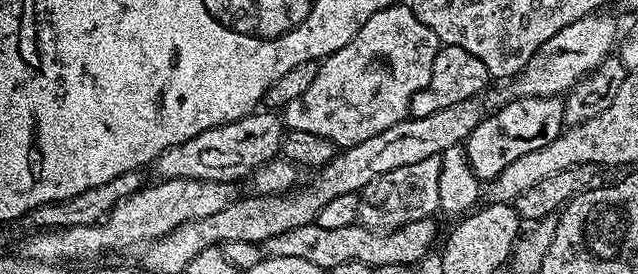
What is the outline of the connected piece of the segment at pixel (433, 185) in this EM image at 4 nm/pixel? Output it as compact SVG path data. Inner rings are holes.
M431 157L419 163L406 164L376 177L360 192L359 223L373 230L395 230L414 220L433 217L439 211L438 179L441 172L440 157Z

